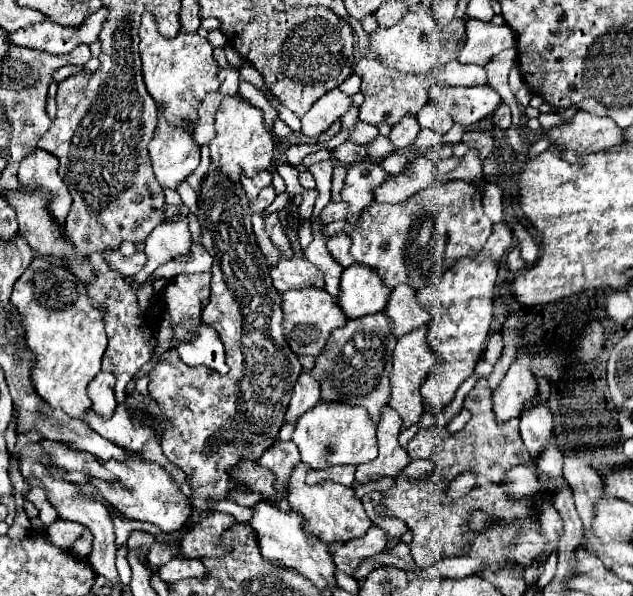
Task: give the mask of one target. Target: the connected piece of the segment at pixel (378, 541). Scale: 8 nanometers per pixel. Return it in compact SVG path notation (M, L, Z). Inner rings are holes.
M373 525L373 529L369 529L365 539L351 539L341 549L337 549L333 553L333 561L337 569L341 569L345 575L351 577L361 561L375 557L377 553L381 553L383 547L385 547L385 533L383 529Z

